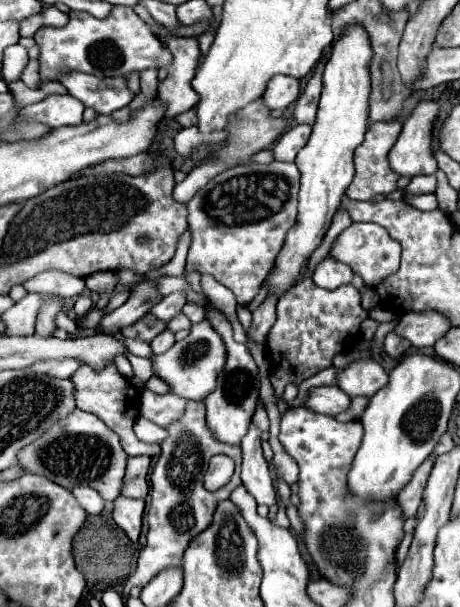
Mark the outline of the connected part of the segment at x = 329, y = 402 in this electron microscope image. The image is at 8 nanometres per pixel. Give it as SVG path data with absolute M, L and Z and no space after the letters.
M336 385L312 387L306 395L304 407L308 407L310 411L316 411L316 413L338 415L350 407L350 397Z

